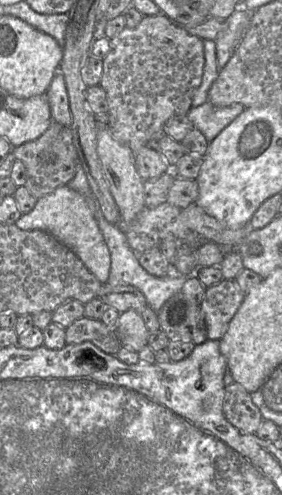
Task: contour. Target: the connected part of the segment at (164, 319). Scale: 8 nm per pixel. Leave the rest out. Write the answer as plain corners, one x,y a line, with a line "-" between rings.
181,291
165,302
158,318
160,329
170,341
190,341
195,345
208,341
199,302

